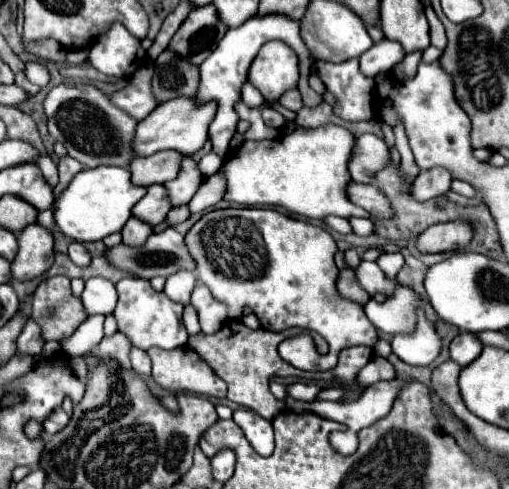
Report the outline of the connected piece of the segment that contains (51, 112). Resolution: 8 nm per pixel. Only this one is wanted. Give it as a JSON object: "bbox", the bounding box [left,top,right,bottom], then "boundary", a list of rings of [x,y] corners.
{"bbox":[45,85,135,167],"boundary":[[[57,85],[49,91],[45,103],[45,115],[49,119],[49,133],[55,141],[67,147],[69,157],[77,159],[85,167],[119,165],[127,167],[131,157],[131,137],[135,135],[135,119],[127,117],[121,109],[109,103],[93,85]]]}

